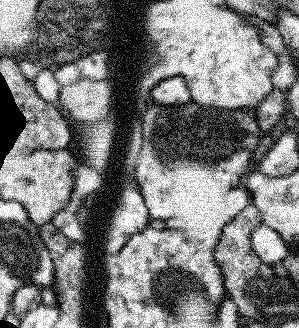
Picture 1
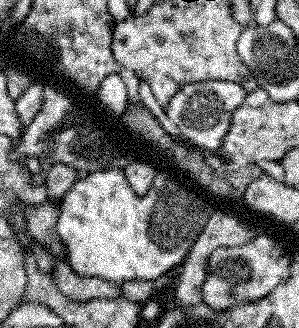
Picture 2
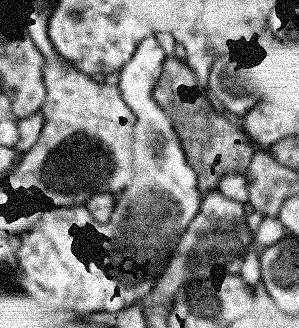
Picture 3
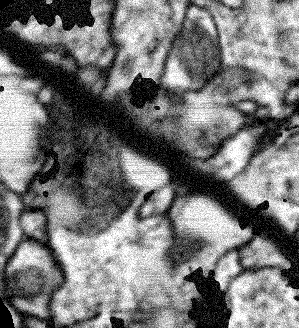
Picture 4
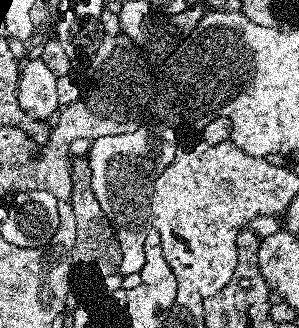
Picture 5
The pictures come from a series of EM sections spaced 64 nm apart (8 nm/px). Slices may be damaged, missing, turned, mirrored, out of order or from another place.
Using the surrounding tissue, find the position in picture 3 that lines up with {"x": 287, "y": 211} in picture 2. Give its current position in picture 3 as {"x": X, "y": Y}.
{"x": 284, "y": 190}

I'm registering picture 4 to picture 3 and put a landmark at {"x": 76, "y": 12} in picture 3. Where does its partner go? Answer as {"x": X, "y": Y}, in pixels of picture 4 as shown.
{"x": 288, "y": 217}

